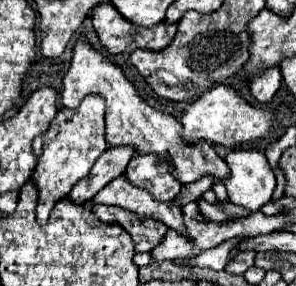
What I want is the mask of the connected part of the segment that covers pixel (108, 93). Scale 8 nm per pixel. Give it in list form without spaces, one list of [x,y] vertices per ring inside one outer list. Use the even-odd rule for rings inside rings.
[[[84,38],[78,40],[74,46],[74,58],[70,70],[64,76],[64,90],[62,90],[62,104],[68,108],[78,108],[80,100],[88,94],[104,96],[106,102],[106,142],[108,148],[114,146],[132,146],[136,154],[158,154],[168,162],[168,170],[180,184],[198,182],[202,176],[212,176],[216,182],[224,182],[228,178],[228,166],[224,160],[214,152],[208,142],[198,142],[190,146],[182,142],[182,126],[170,114],[162,114],[148,106],[134,86],[126,80],[124,72],[106,60],[98,50],[94,50]]]

